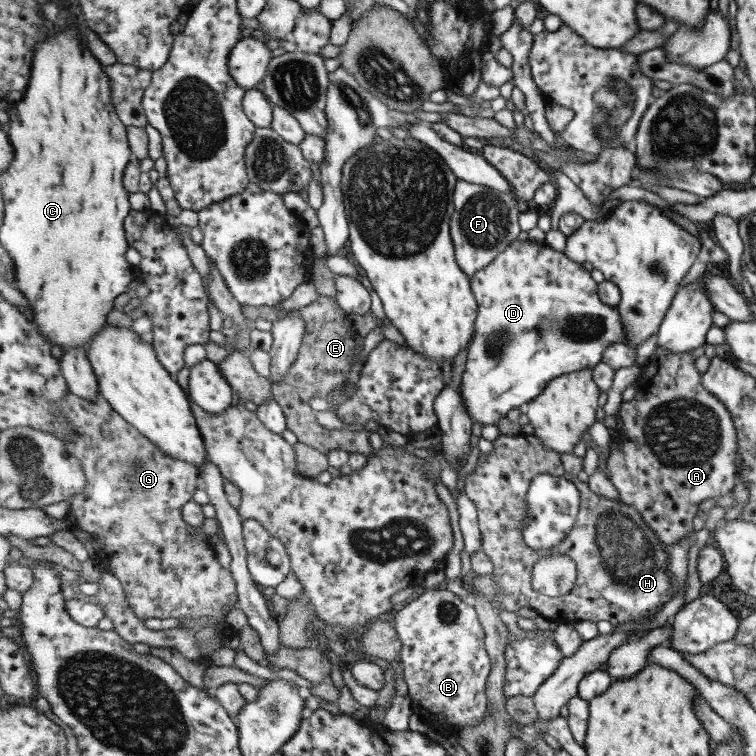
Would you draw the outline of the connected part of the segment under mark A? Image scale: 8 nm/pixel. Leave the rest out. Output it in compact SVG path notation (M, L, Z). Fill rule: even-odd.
M656 344L655 349L650 355L649 359L641 367L641 377L643 377L643 383L639 390L637 390L637 395L633 397L630 401L623 401L621 408L619 409L620 420L623 423L623 431L619 432L616 436L619 444L619 451L610 452L607 461L606 469L609 472L608 477L613 481L613 484L619 490L621 494L621 500L627 504L637 507L640 511L641 516L645 519L645 522L659 535L659 539L663 541L663 545L671 546L683 538L689 537L695 532L695 516L701 518L704 516L701 511L701 506L705 506L705 502L709 502L709 498L713 496L721 496L729 492L737 478L740 478L740 470L737 470L737 431L735 423L732 421L732 415L729 414L727 407L714 395L712 392L705 390L703 385L703 375L699 374L697 371L697 364L695 364L695 358L693 354L681 353L681 354L670 354L669 350L663 347L659 347Z

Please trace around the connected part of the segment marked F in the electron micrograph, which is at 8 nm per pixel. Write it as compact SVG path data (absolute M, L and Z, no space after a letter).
M459 179L453 193L456 207L450 227L456 245L457 265L473 278L480 270L489 266L501 252L521 234L520 215L523 206L515 196L489 187Z

